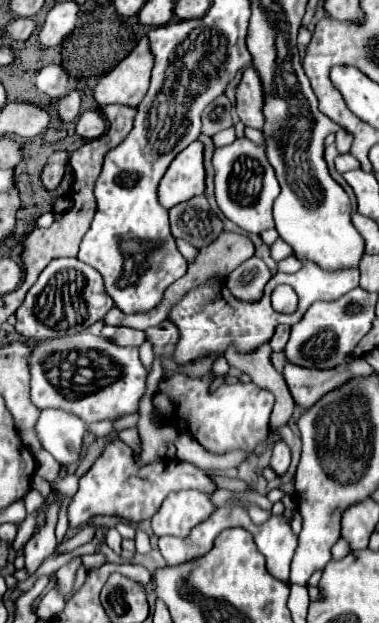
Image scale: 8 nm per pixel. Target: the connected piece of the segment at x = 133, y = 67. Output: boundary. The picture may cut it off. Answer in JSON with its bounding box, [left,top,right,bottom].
[94,37,152,107]

